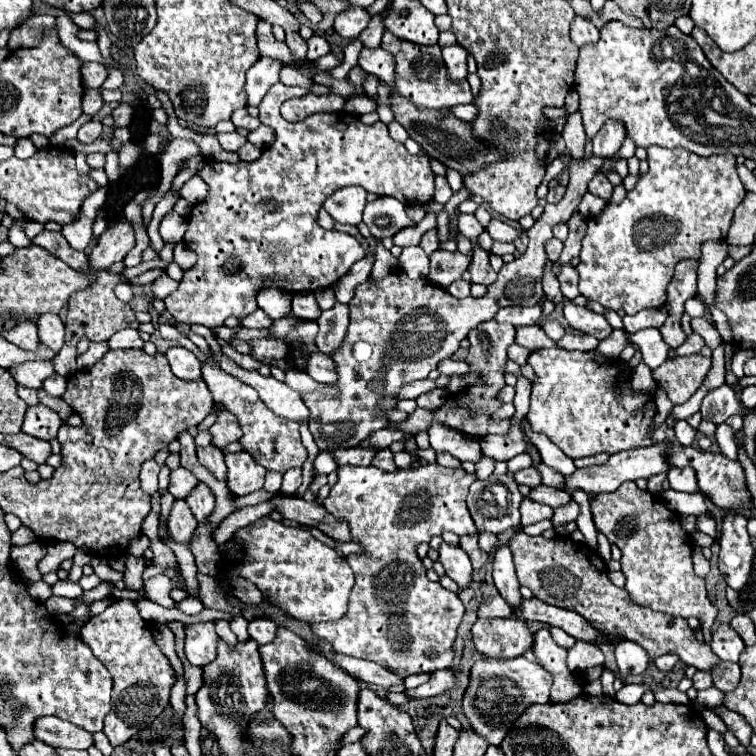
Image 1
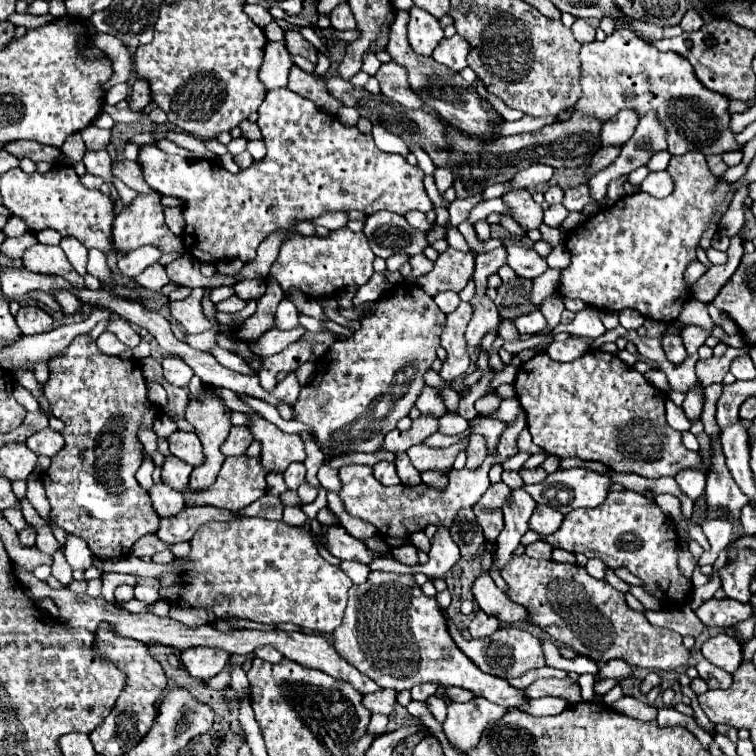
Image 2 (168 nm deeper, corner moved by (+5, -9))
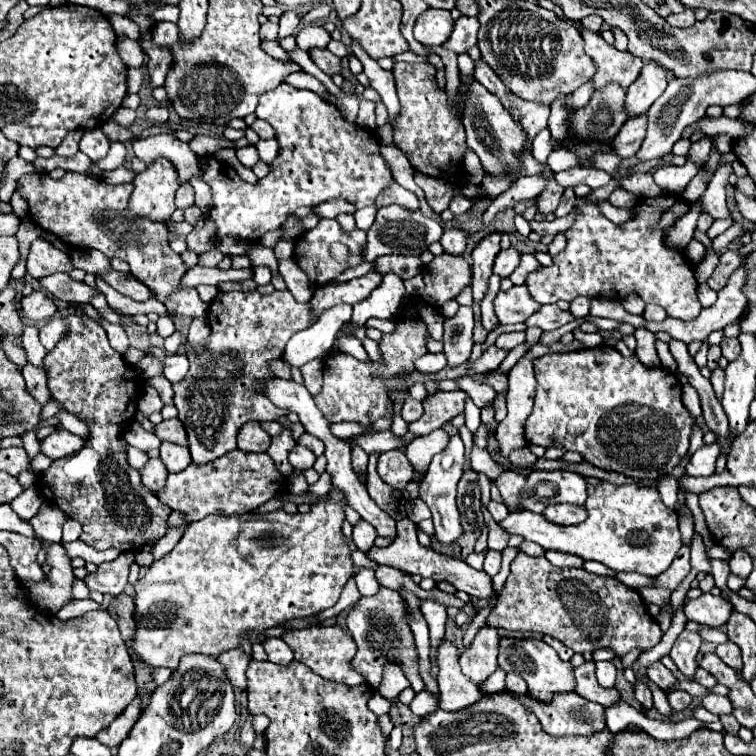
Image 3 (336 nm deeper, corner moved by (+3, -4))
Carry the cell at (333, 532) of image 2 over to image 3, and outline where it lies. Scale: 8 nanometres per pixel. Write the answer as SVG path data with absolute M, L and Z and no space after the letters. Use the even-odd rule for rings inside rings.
M408 517L402 519L402 521L398 521L398 535L396 535L394 543L388 545L388 547L384 547L384 549L372 547L368 551L368 557L374 559L380 565L392 565L392 567L402 569L402 571L406 571L410 575L418 573L422 577L430 577L436 583L438 581L450 581L452 585L456 585L458 591L464 591L470 597L478 597L478 599L490 599L492 597L492 579L484 571L476 571L470 565L466 565L464 561L458 561L458 559L446 557L442 553L436 553L430 547L422 547L418 543L418 539L416 539L416 525Z

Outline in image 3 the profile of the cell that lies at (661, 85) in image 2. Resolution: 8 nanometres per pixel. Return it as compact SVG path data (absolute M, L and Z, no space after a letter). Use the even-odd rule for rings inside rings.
M584 25L578 27L580 35L584 39L584 51L594 59L596 63L596 75L592 77L596 89L604 87L606 83L620 83L622 87L630 87L638 75L644 63L644 59L636 59L628 51L618 51L616 47L608 45L600 33L586 29Z

